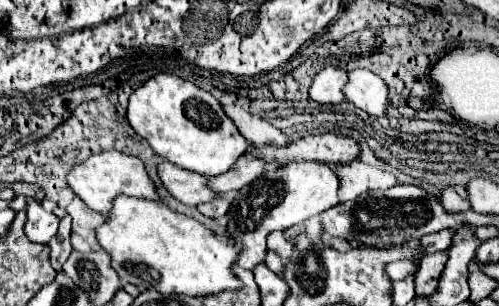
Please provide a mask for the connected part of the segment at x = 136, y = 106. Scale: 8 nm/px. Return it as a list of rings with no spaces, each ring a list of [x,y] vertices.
[[[156,74],[140,84],[130,94],[126,118],[160,158],[202,176],[228,172],[234,160],[250,148],[250,142],[238,132],[212,94],[174,74]]]

